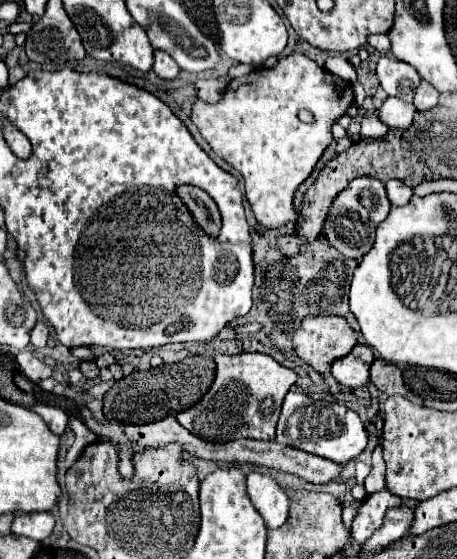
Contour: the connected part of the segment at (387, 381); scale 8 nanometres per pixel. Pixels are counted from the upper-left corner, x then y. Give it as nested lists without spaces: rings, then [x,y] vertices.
[[[375,359],[373,365],[371,365],[371,383],[387,393],[387,395],[403,395],[407,399],[411,399],[413,403],[423,403],[421,397],[417,397],[415,393],[411,393],[407,387],[405,387],[405,381],[403,381],[403,375],[401,375],[401,369],[393,363],[385,363],[383,359]]]

